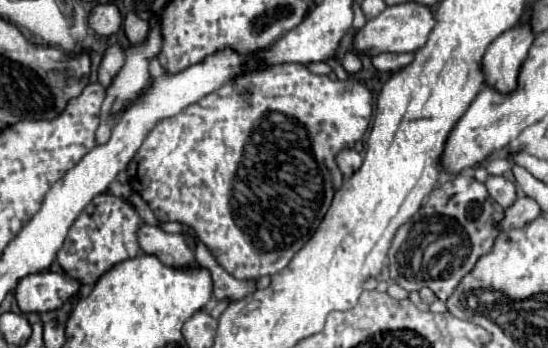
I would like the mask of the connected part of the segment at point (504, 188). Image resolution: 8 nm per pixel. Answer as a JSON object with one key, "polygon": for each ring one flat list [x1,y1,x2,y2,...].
{"polygon":[[488,176,486,188,488,188,488,194,502,208,508,208,516,200,516,188,514,188,514,184,510,180,506,180,504,176]]}

